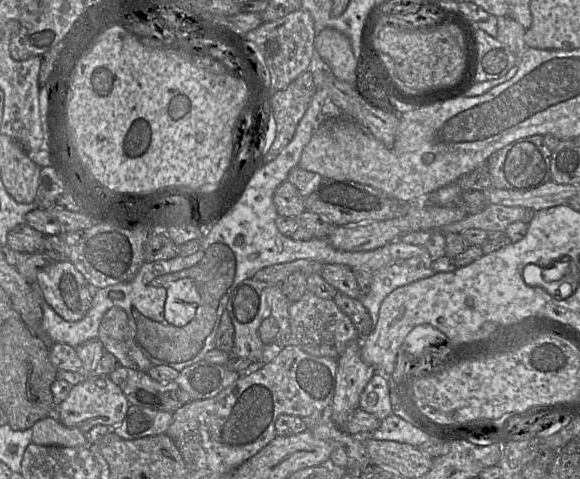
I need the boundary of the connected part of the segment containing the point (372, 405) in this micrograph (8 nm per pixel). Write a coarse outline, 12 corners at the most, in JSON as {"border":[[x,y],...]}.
{"border":[[374,373],[359,407],[379,420],[392,414],[390,380]]}

